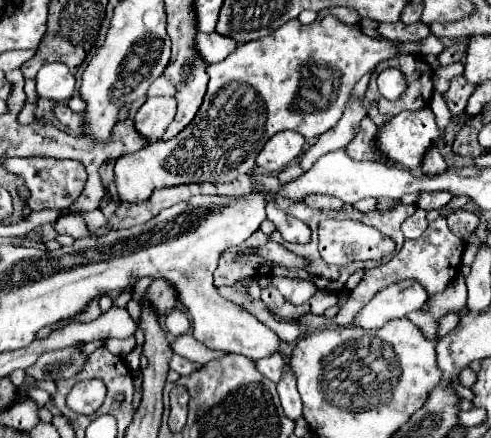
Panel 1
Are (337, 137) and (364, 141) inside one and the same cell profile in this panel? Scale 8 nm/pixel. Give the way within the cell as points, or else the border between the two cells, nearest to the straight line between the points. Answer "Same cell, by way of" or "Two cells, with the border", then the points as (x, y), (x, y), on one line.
Two cells, with the border (346, 149), (346, 146), (348, 146), (348, 144), (356, 137), (356, 134), (358, 134), (361, 121), (367, 115)

